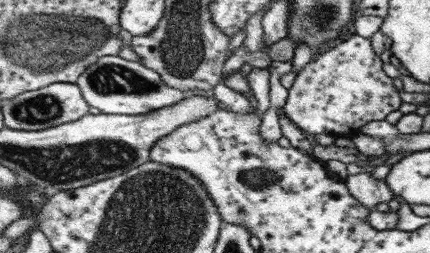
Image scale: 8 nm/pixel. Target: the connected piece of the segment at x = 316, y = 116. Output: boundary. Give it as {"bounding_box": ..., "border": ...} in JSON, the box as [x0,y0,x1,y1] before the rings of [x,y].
{"bounding_box":[283,35,402,137],"border":[[[354,35],[304,66],[289,89],[283,112],[290,122],[311,136],[324,132],[334,136],[352,137],[361,130],[363,124],[385,119],[402,104],[399,92],[392,84],[393,79],[384,73],[382,65],[382,60],[374,52],[370,39]]]}

